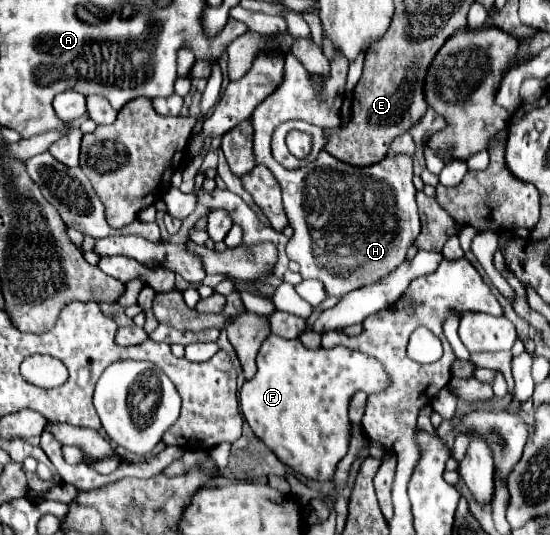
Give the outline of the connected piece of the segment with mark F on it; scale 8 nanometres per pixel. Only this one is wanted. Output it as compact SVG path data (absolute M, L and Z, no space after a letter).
M269 335L261 345L257 355L257 373L253 379L245 381L239 393L241 411L255 431L257 437L265 441L269 449L295 473L301 473L315 481L327 481L335 475L337 463L347 455L351 441L351 421L347 417L349 401L357 393L357 389L365 389L367 395L383 393L389 385L389 373L383 365L361 351L353 351L347 347L331 347L331 349L307 349L299 339L283 339L277 335Z

